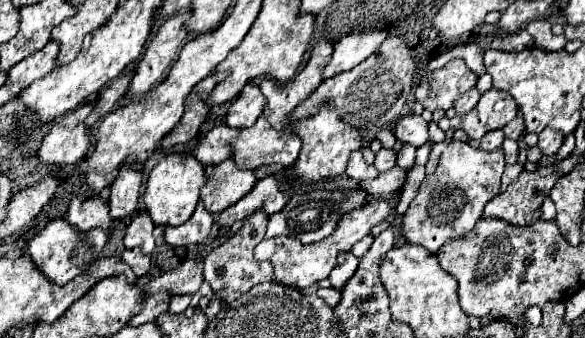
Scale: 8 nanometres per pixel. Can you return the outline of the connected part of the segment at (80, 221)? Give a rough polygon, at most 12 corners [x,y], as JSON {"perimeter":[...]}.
{"perimeter":[[97,196],[71,200],[67,222],[81,234],[111,232],[109,206]]}

